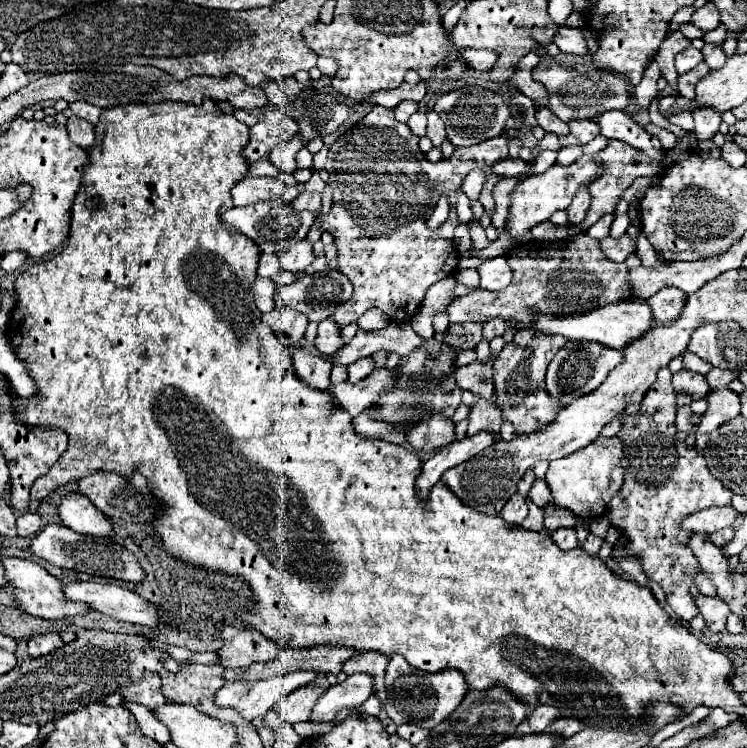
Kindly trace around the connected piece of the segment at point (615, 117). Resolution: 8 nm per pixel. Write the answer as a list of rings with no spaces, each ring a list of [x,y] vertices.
[[[608,111],[602,117],[596,117],[600,125],[600,133],[608,139],[624,141],[648,155],[650,161],[662,161],[662,143],[656,135],[650,135],[644,125],[640,125],[630,113],[624,111]]]

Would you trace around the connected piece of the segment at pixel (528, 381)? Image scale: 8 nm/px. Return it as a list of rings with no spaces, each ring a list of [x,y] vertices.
[[[520,329],[514,335],[514,341],[508,343],[502,353],[496,359],[496,393],[498,393],[498,407],[502,409],[502,419],[510,421],[514,425],[516,435],[528,435],[540,431],[542,427],[550,425],[558,411],[562,411],[560,403],[550,399],[544,391],[544,375],[546,367],[552,361],[552,357],[558,353],[560,347],[564,347],[568,339],[560,335],[546,335],[532,329]]]

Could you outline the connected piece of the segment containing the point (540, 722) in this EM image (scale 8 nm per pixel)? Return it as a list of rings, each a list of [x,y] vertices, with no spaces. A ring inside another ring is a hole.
[[[540,707],[540,709],[532,709],[532,717],[528,717],[528,723],[534,731],[542,731],[558,717],[560,717],[560,711],[556,707]]]

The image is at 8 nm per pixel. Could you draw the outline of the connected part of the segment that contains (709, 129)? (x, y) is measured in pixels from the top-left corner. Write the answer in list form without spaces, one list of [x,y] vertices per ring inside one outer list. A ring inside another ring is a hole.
[[[698,109],[694,115],[694,123],[696,123],[696,137],[700,141],[706,141],[706,139],[712,139],[716,133],[718,133],[718,127],[722,123],[722,117],[720,113],[712,113],[710,109]]]

